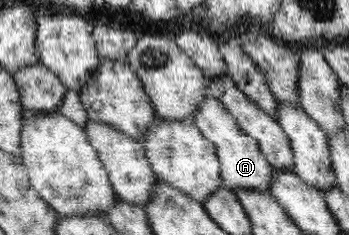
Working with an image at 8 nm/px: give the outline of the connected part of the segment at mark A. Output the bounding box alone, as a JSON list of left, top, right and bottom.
[193,96,275,192]

